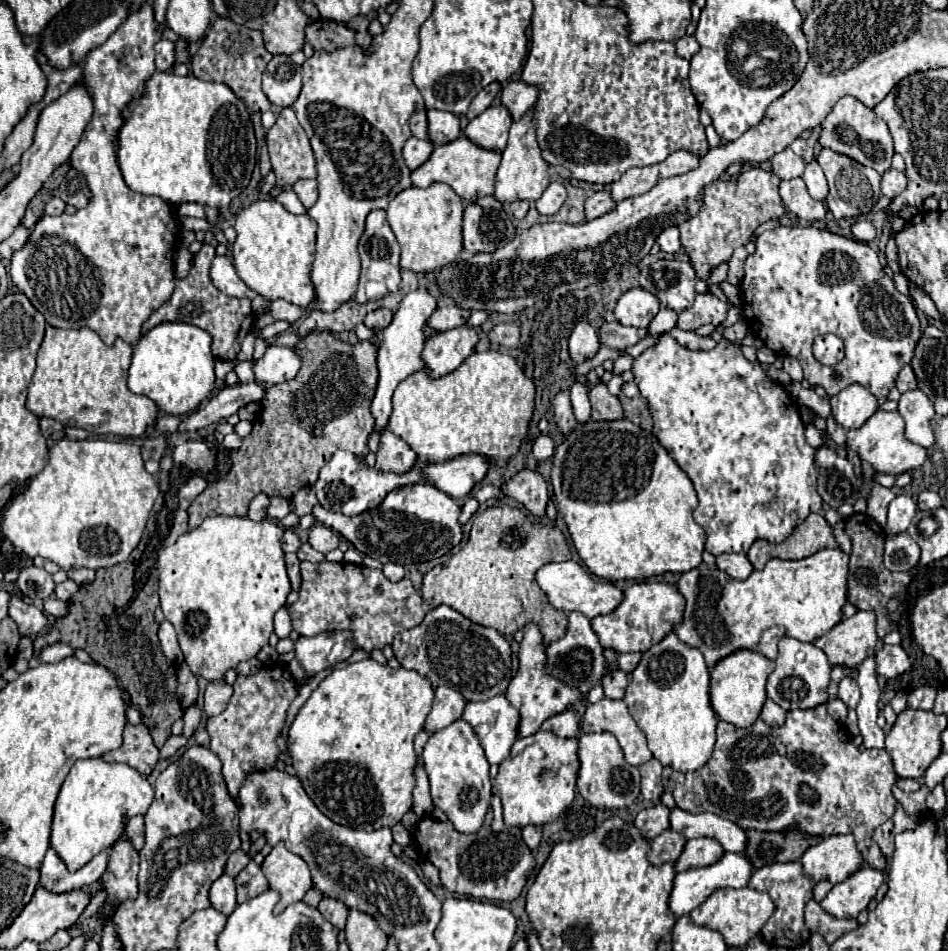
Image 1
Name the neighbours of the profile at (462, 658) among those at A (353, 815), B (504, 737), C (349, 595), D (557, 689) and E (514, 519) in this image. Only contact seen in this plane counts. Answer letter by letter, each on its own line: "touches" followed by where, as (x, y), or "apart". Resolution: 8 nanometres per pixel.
A: touches (420, 674)
B: touches (486, 699)
C: touches (411, 628)
D: touches (508, 685)
E: touches (470, 619)

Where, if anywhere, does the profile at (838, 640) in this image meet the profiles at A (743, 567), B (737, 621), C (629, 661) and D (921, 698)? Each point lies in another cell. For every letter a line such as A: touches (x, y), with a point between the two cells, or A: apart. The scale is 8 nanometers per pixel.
A: apart
B: touches (828, 631)
C: apart
D: apart

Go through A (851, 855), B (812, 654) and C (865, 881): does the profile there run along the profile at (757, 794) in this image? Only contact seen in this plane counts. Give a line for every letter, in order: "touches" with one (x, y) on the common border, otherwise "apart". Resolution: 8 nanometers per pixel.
A: touches (842, 834)
B: touches (816, 707)
C: touches (874, 868)

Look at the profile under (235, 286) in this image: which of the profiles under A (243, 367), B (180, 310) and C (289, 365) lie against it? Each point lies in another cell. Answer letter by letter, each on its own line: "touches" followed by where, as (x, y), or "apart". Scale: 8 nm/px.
A: apart
B: touches (219, 289)
C: apart

